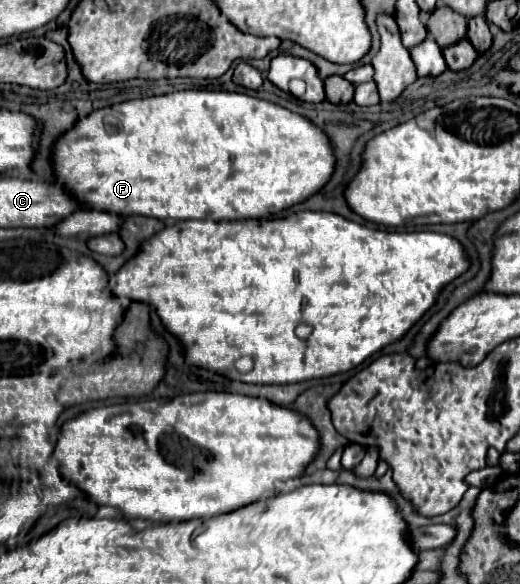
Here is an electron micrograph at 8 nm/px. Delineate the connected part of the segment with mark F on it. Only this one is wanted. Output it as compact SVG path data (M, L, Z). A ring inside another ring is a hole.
M174 91L90 113L60 137L54 145L52 161L58 181L64 183L64 187L72 187L72 191L76 191L80 199L88 199L88 203L94 201L88 209L106 209L124 217L146 215L180 221L222 221L266 217L304 203L330 181L334 173L334 147L324 129L272 101L234 91ZM214 143L216 149L220 149L216 153L228 151L228 163L222 161L224 155L216 155L216 177ZM226 165L230 167L228 175L218 173Z

